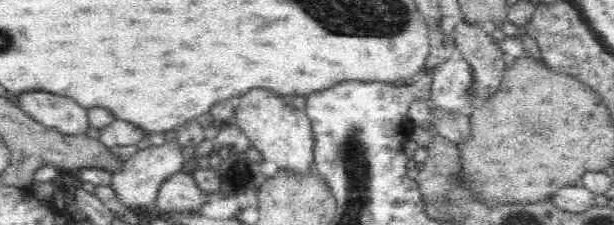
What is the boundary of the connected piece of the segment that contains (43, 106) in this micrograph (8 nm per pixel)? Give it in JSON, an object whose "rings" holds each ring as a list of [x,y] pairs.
{"rings":[[[27,91],[18,97],[23,112],[33,121],[63,135],[85,135],[89,129],[87,109],[75,100],[43,91]]]}

